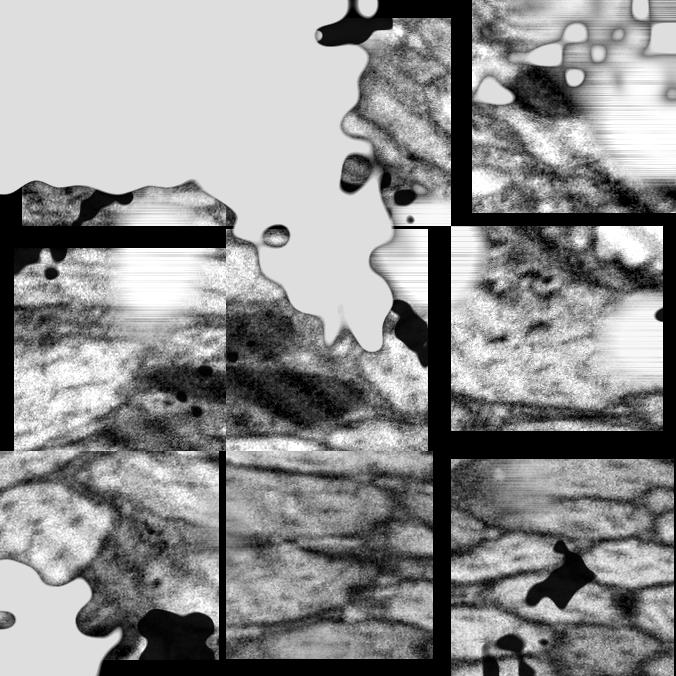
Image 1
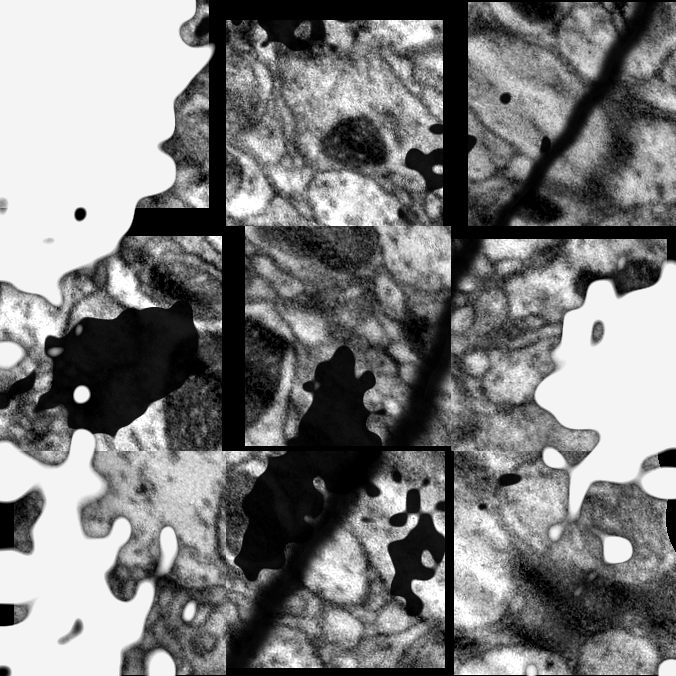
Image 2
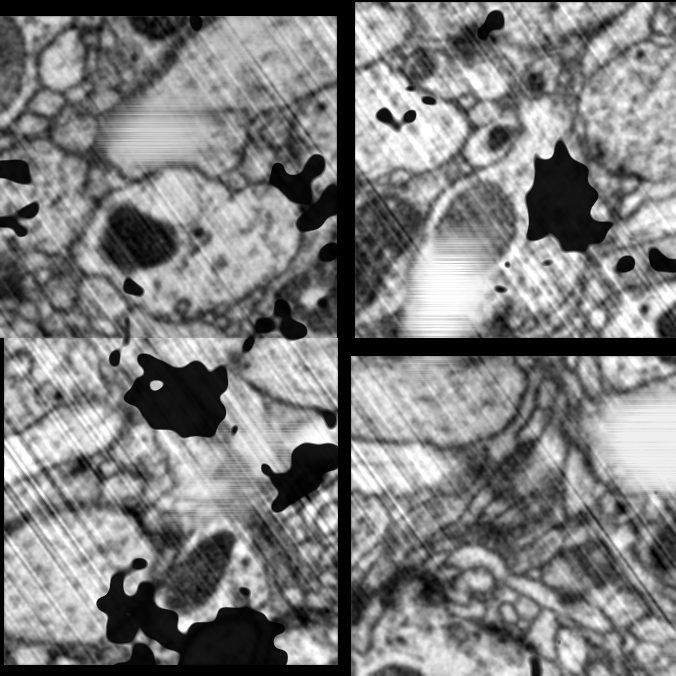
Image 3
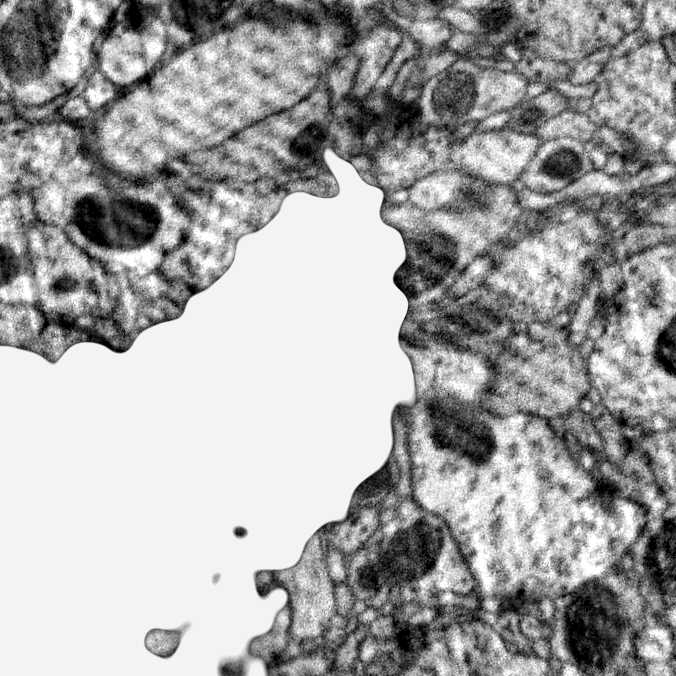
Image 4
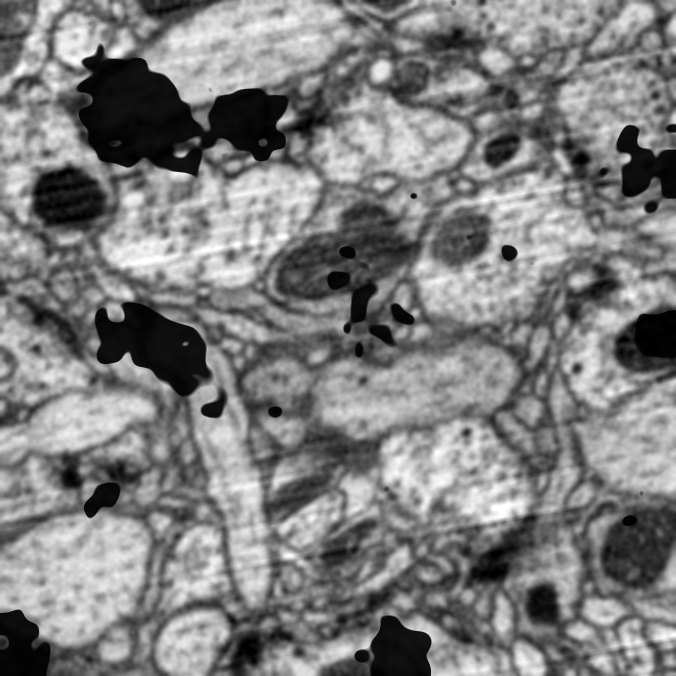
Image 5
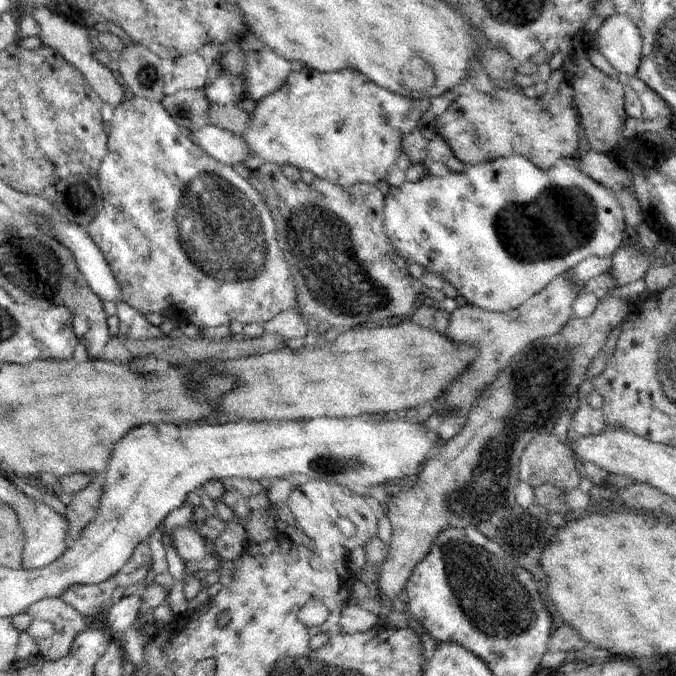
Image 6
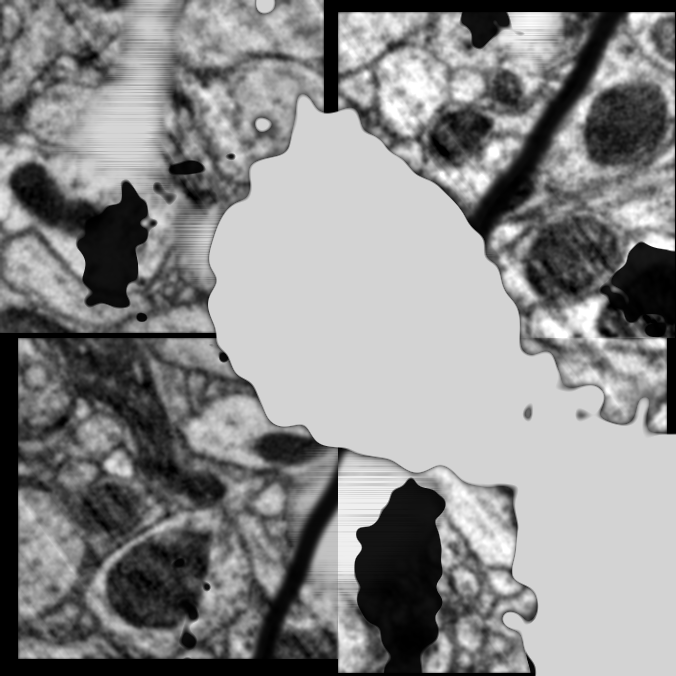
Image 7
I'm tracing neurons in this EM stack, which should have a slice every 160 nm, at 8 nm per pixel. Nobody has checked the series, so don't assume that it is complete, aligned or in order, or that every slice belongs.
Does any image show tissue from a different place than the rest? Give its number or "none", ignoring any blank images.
1

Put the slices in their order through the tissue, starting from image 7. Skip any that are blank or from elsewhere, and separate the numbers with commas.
7, 6, 3, 5, 4, 2

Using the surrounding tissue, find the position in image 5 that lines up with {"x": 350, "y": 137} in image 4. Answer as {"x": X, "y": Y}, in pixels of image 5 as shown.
{"x": 312, "y": 126}

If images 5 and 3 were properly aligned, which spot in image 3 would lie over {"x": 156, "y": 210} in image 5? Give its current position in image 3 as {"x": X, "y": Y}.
{"x": 159, "y": 230}

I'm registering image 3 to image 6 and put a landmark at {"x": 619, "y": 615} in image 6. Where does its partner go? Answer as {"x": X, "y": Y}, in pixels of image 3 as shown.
{"x": 59, "y": 604}

